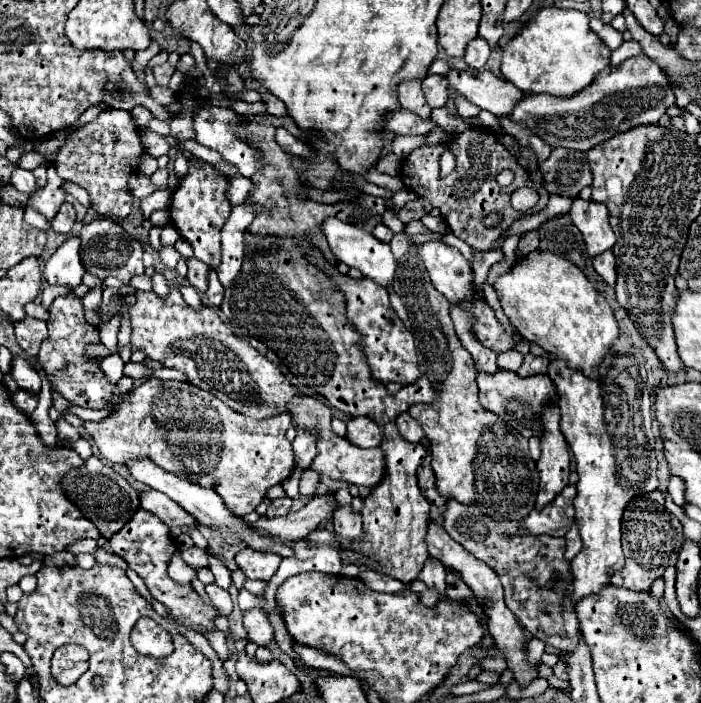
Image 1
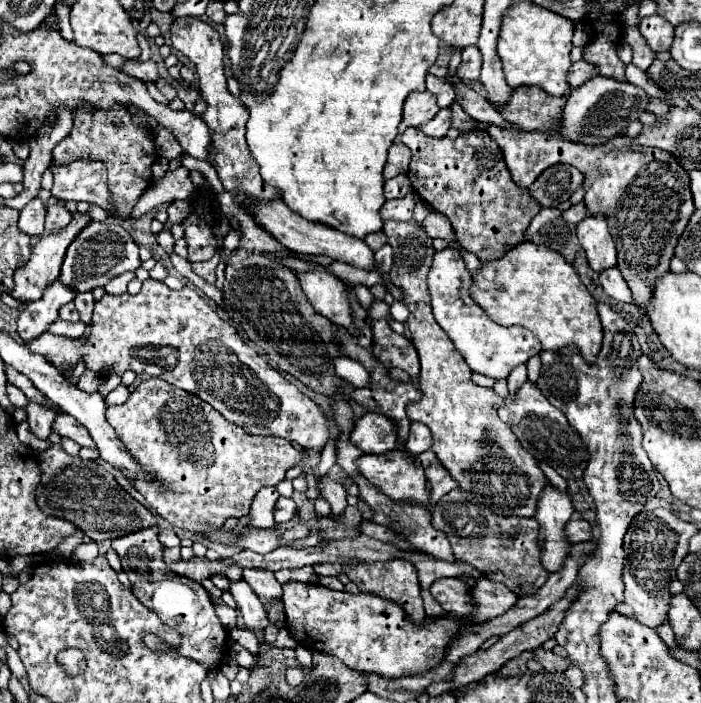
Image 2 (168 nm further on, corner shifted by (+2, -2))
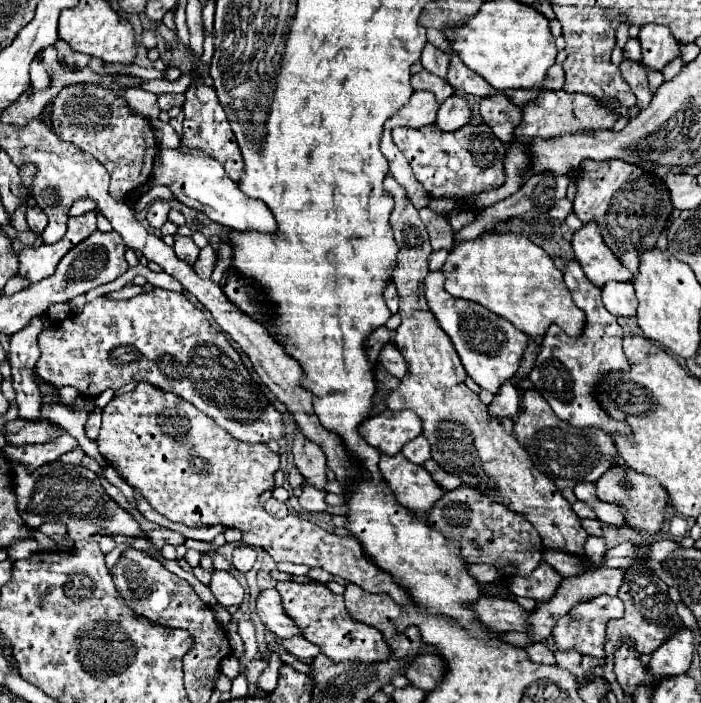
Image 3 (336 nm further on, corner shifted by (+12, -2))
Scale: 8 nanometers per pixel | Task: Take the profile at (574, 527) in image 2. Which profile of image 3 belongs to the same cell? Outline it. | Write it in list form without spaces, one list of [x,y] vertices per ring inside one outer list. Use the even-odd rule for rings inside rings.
[[[590,536],[588,540],[586,540],[586,546],[584,546],[584,550],[586,550],[586,554],[588,554],[588,558],[596,564],[596,566],[602,566],[602,562],[604,562],[604,556],[606,556],[606,542],[604,542],[604,538],[594,538],[594,536]]]

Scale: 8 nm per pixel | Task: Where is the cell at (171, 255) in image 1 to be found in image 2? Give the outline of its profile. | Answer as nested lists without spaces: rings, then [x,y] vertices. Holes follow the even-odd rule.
[[[162,230],[160,234],[156,234],[156,242],[158,242],[158,246],[160,246],[166,254],[170,254],[170,252],[174,250],[174,238],[172,238],[170,230]]]

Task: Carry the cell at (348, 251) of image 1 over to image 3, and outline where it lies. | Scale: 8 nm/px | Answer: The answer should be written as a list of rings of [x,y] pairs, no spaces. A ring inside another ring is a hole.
[[[180,148],[160,150],[154,158],[154,170],[148,184],[168,186],[170,192],[174,194],[174,200],[206,214],[212,222],[220,226],[232,230],[256,230],[270,234],[276,232],[276,220],[272,218],[272,212],[260,200],[252,200],[244,192],[240,192],[236,182],[232,182],[226,176],[224,166],[202,150],[188,150],[188,152],[182,152]]]

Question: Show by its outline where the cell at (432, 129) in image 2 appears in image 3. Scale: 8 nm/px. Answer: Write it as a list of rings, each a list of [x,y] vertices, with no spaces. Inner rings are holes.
[[[454,94],[442,102],[436,126],[446,132],[454,132],[466,126],[470,120],[472,120],[472,106],[462,96]]]

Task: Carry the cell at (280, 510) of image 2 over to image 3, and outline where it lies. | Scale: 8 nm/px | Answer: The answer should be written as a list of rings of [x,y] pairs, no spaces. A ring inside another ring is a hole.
[[[270,498],[270,500],[264,504],[264,508],[266,508],[268,514],[272,514],[272,516],[276,516],[276,518],[284,518],[284,516],[288,516],[288,508],[286,508],[286,504],[278,502],[276,498]]]

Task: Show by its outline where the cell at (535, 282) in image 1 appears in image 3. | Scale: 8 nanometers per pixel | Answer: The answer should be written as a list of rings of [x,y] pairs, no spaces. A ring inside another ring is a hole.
[[[484,232],[476,240],[464,240],[450,250],[440,270],[446,278],[444,288],[454,298],[482,304],[532,338],[544,336],[552,322],[568,332],[568,336],[582,334],[584,312],[572,302],[562,272],[540,246],[532,244],[522,234]]]

